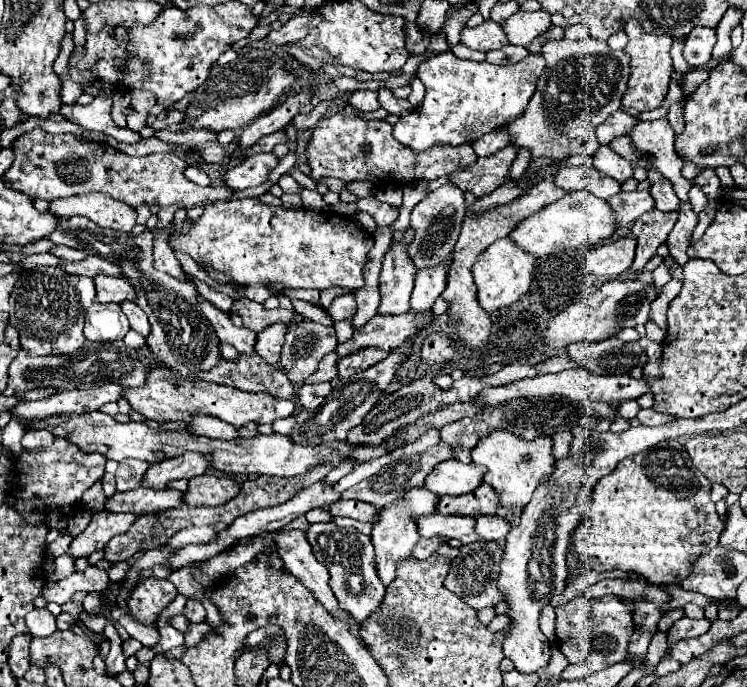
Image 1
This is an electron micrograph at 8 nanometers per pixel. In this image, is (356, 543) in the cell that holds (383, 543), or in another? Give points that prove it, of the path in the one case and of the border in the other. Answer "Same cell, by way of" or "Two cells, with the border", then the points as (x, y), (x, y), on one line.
Two cells, with the border (370, 537), (371, 542), (374, 544), (375, 560), (378, 568), (378, 575), (380, 576), (382, 583), (386, 586)

